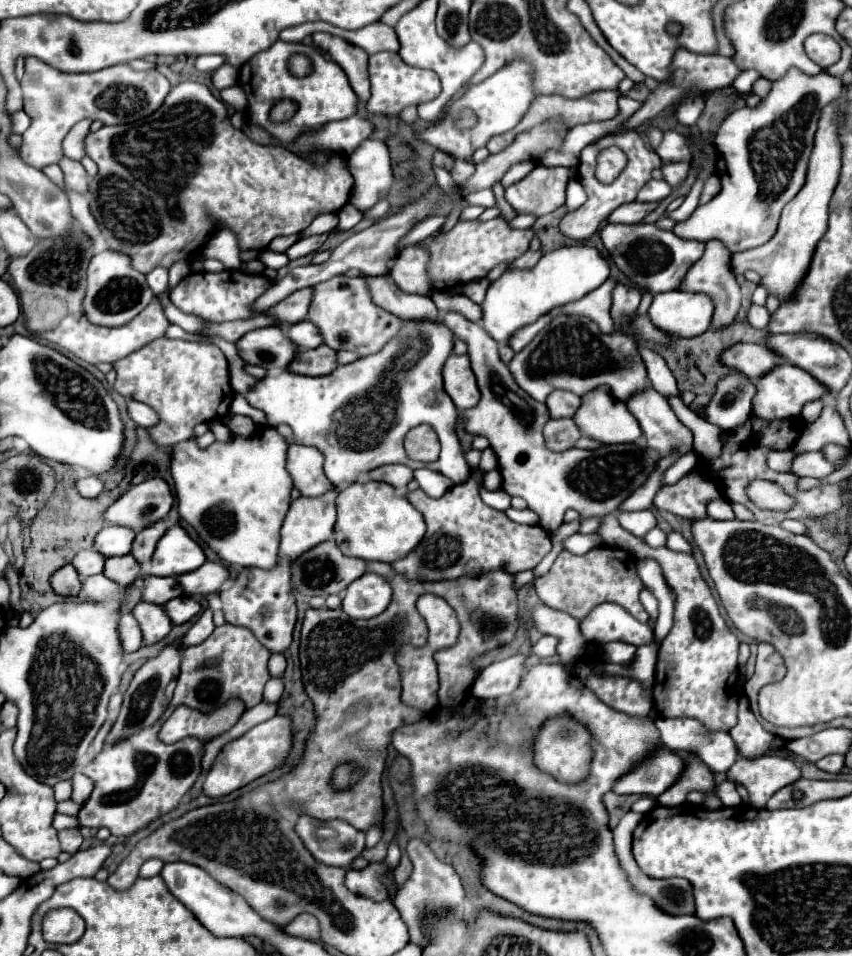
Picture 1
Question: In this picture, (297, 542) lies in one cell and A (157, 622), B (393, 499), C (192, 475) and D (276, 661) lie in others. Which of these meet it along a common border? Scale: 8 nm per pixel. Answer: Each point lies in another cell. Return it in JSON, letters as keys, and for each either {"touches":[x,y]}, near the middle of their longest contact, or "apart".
{"A":"apart","B":{"touches":[336,512]},"C":{"touches":[280,528]},"D":"apart"}

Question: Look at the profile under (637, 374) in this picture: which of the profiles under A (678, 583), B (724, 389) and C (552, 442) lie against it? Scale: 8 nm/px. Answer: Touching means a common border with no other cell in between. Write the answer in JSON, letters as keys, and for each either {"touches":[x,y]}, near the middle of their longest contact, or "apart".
{"A":"apart","B":"apart","C":"apart"}

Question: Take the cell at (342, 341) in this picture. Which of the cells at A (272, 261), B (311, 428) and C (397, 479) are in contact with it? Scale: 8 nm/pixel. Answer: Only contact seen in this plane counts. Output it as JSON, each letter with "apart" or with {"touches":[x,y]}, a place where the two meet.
{"A":"apart","B":{"touches":[384,344]},"C":"apart"}

